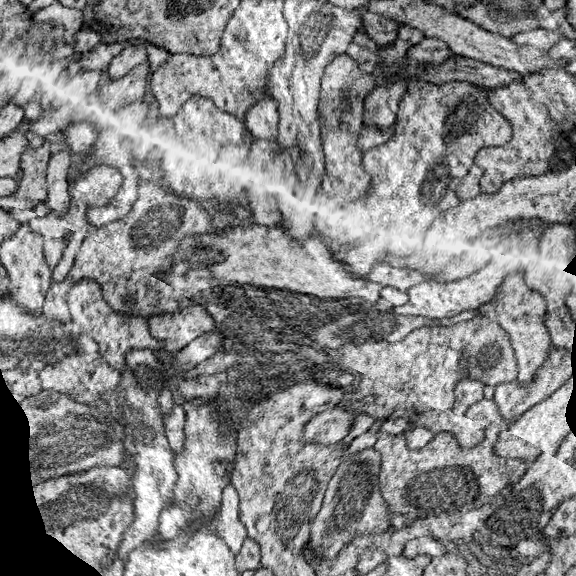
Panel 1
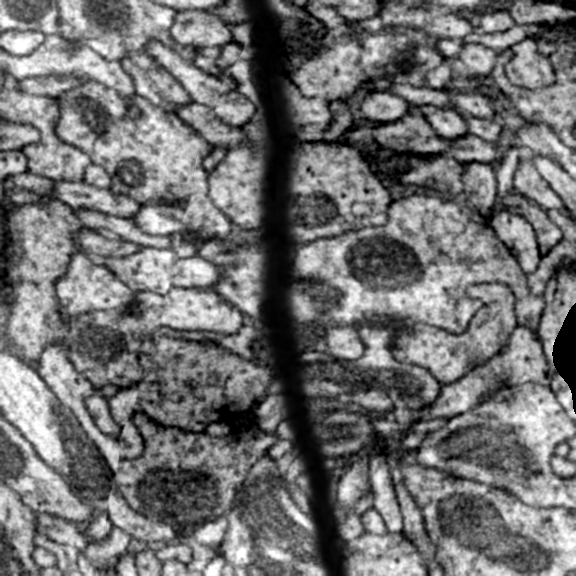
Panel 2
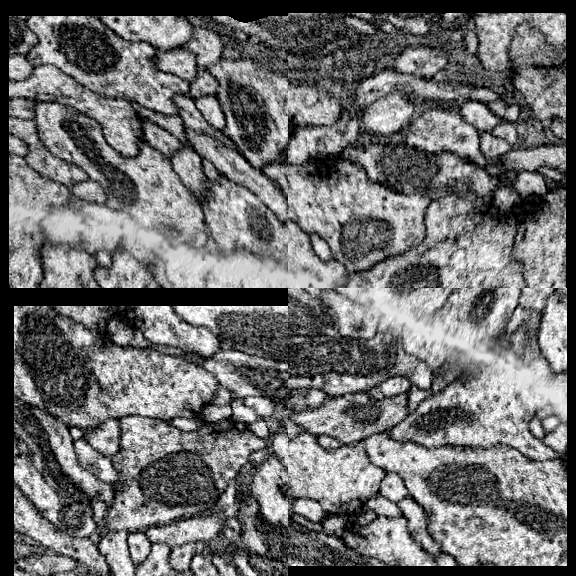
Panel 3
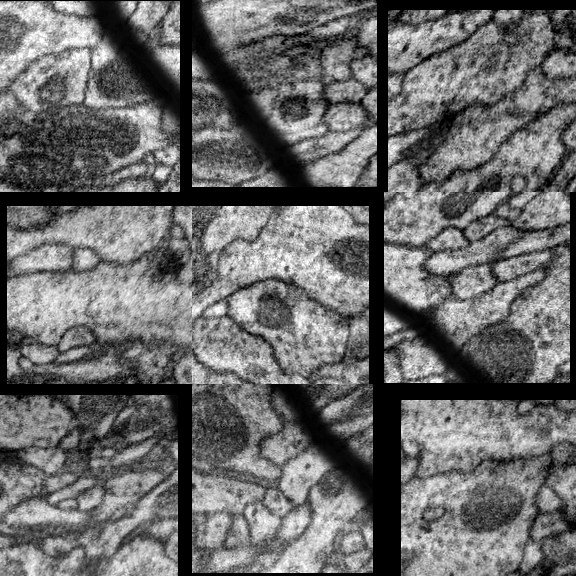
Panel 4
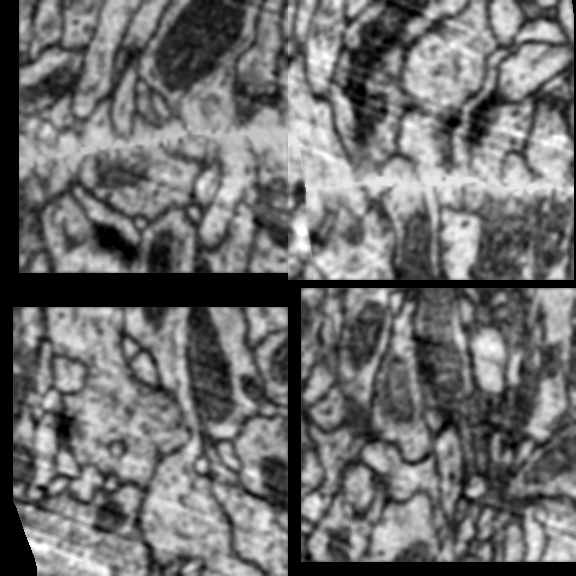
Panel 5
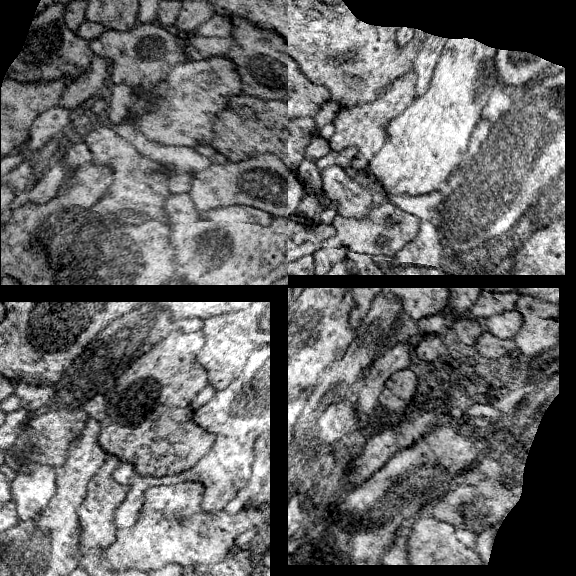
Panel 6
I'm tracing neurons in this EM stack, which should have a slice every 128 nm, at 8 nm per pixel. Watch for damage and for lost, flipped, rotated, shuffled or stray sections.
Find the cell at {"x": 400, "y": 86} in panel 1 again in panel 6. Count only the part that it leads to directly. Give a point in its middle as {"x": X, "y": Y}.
{"x": 397, "y": 226}

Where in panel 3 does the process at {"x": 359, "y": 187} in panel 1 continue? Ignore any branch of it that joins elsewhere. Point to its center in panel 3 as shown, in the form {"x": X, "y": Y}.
{"x": 210, "y": 111}

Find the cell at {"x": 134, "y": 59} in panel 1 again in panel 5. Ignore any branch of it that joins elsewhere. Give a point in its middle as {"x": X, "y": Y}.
{"x": 489, "y": 361}

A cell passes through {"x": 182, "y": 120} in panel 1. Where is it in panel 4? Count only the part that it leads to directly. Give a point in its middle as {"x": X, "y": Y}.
{"x": 226, "y": 154}

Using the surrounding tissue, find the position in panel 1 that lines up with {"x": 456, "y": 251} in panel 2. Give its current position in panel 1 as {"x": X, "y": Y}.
{"x": 90, "y": 222}

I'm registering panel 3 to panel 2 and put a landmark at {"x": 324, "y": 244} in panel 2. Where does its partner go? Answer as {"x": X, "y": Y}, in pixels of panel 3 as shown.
{"x": 370, "y": 270}

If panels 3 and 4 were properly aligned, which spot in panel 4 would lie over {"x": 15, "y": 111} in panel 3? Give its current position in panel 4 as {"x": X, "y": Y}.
{"x": 565, "y": 133}

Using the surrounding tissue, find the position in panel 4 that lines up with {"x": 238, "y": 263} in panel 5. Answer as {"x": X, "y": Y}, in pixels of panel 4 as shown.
{"x": 117, "y": 124}

